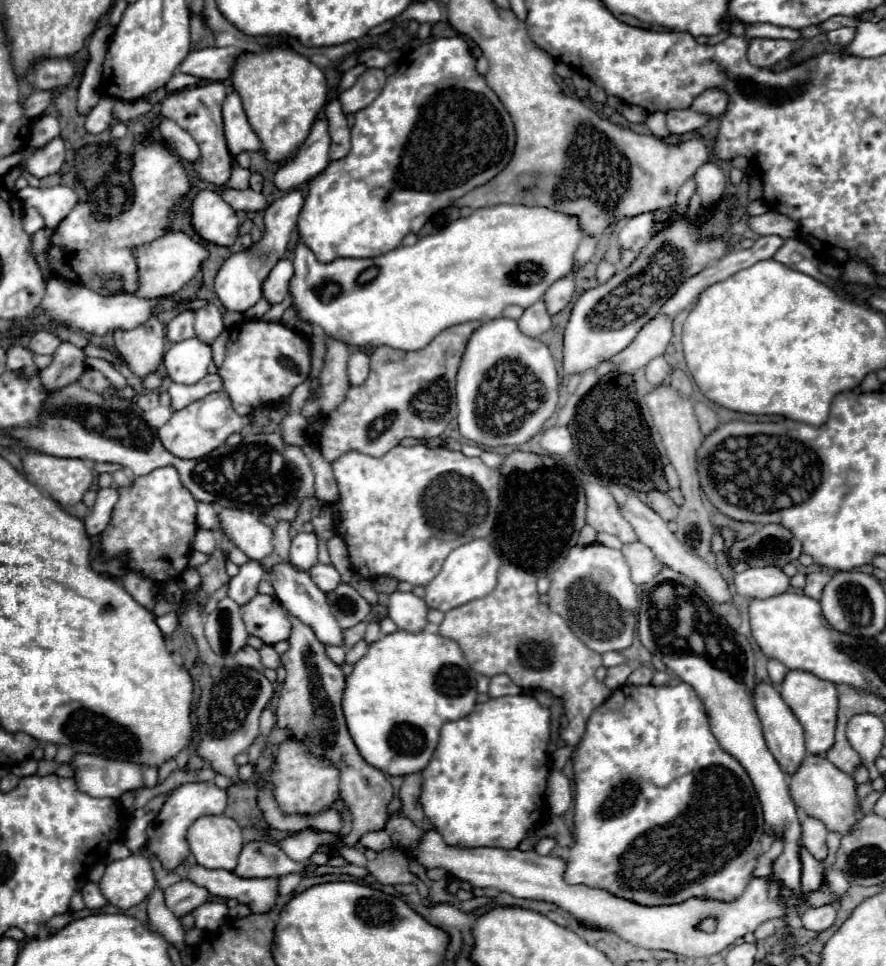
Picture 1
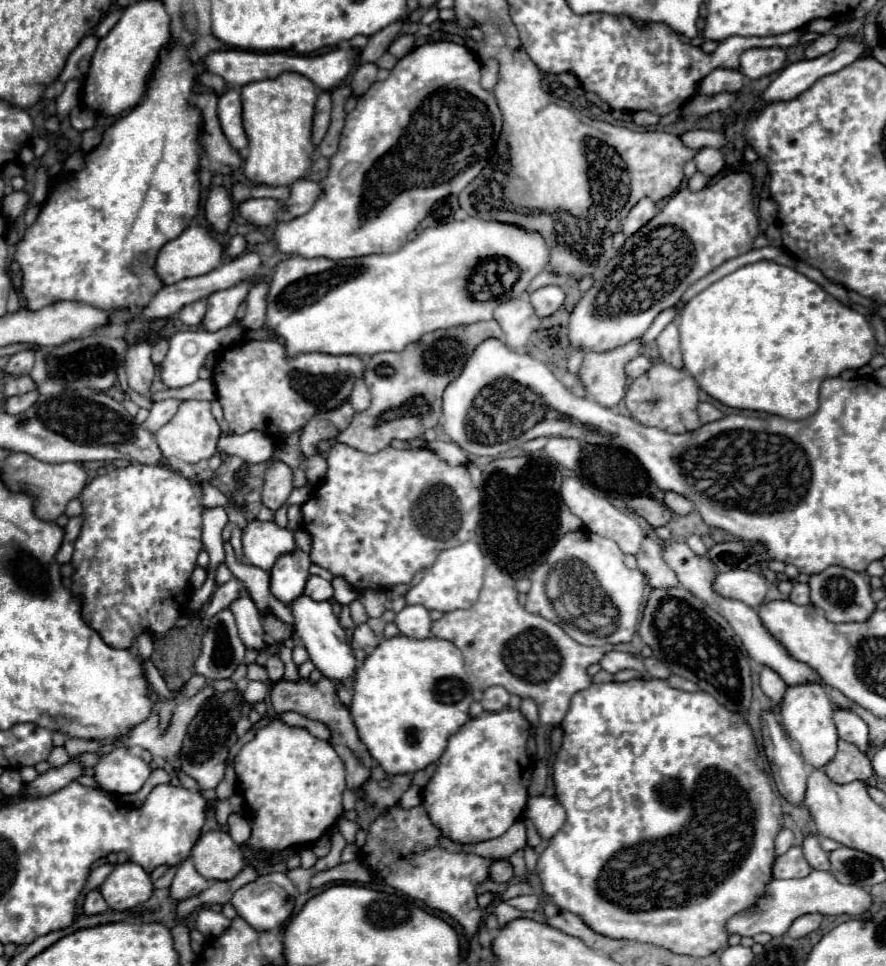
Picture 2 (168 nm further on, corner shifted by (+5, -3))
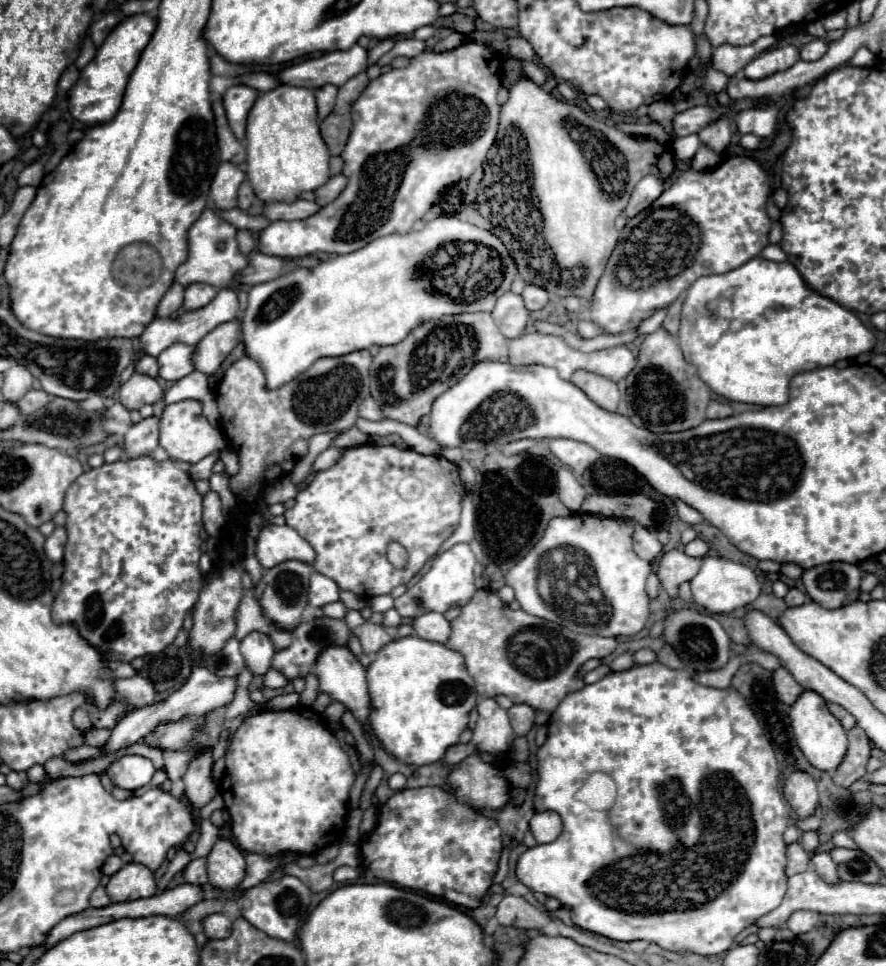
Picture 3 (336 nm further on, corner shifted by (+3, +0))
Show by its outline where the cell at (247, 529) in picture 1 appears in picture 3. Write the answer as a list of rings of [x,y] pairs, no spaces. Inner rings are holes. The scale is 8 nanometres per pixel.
[[[267,524],[257,538],[257,560],[263,568],[273,568],[287,560],[299,560],[313,566],[315,552],[311,544],[287,524]]]

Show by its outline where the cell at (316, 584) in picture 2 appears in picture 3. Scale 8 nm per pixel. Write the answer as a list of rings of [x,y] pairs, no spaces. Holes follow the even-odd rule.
[[[313,572],[311,586],[309,586],[309,604],[315,608],[321,608],[321,606],[325,606],[329,602],[337,602],[337,600],[339,600],[339,586],[331,578],[327,578],[319,572]]]

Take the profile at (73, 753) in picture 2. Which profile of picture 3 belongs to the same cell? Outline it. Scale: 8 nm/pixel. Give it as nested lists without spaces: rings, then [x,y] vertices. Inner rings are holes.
[[[77,708],[77,710],[73,712],[73,724],[75,724],[77,728],[81,728],[81,732],[91,730],[91,718],[89,718],[89,714],[87,714],[85,708]]]

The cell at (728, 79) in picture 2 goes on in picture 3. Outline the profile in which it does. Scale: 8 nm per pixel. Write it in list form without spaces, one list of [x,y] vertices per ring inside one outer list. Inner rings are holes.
[[[763,36],[757,42],[749,46],[733,46],[733,44],[721,44],[713,50],[713,66],[727,76],[735,76],[749,60],[753,60],[763,50],[771,48],[777,42],[775,36]]]

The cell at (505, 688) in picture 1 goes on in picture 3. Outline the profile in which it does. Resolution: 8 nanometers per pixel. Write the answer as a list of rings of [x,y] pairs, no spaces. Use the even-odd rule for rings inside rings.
[[[493,698],[481,700],[477,712],[479,712],[479,720],[473,730],[471,744],[493,756],[505,754],[515,738],[507,712]]]

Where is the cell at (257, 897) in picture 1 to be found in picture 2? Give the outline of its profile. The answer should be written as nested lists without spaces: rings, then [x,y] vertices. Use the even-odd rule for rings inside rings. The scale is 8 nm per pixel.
[[[285,873],[261,875],[253,883],[247,883],[245,887],[237,889],[235,895],[231,897],[231,905],[237,909],[239,917],[243,917],[247,923],[251,923],[251,927],[255,927],[257,931],[279,929],[287,921],[287,917],[291,917],[291,913],[293,913],[295,887]]]

